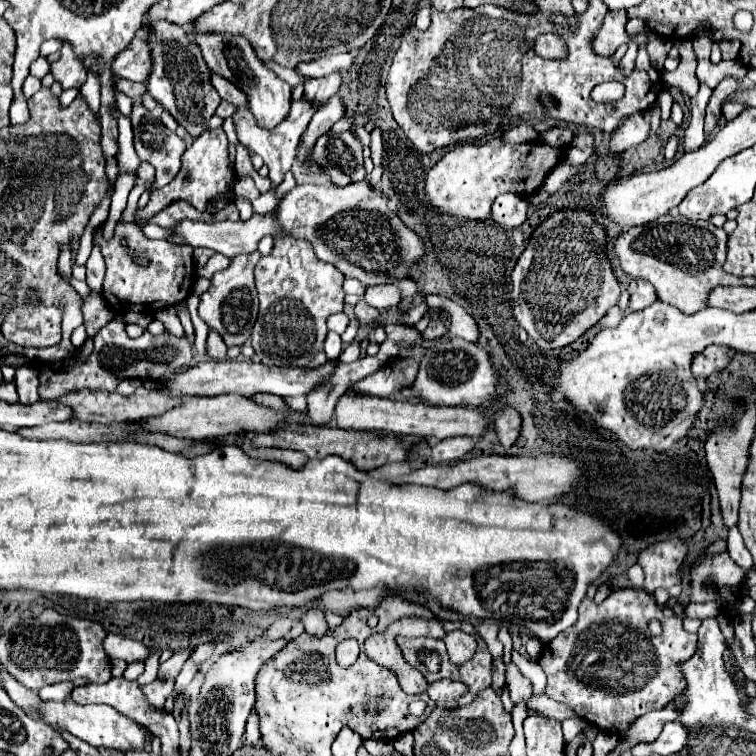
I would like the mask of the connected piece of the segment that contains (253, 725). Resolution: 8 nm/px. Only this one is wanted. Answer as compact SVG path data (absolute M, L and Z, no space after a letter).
M252 712L252 716L248 718L248 724L246 724L246 734L244 734L244 742L248 746L256 746L260 742L260 732L258 732L258 716L256 712Z

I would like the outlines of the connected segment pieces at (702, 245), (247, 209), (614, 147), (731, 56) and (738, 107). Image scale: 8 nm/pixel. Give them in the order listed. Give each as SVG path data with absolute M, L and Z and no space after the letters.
M662 216L654 222L648 222L646 226L634 226L630 230L624 230L616 240L612 252L618 256L622 270L630 280L644 278L656 288L658 300L676 306L684 314L694 314L702 308L706 308L706 290L712 290L714 286L728 286L728 284L746 284L748 278L734 278L722 270L722 262L726 260L726 242L728 234L724 228L716 228L710 222L690 222L682 216Z
M236 197L234 204L239 211L240 220L248 220L253 215L251 202L249 200Z
M648 111L629 116L613 132L609 144L606 142L606 150L617 154L645 141L650 133L650 119Z
M721 40L718 42L721 50L722 59L724 60L736 60L738 58L741 42L739 40L726 41Z
M726 102L722 107L722 115L725 116L726 121L729 122L736 118L743 109L743 104Z

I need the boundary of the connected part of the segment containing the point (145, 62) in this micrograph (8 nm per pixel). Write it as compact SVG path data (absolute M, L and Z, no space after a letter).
M138 34L134 42L130 44L130 50L126 54L118 54L114 58L114 72L120 78L132 80L132 82L146 82L152 72L152 54L146 38Z

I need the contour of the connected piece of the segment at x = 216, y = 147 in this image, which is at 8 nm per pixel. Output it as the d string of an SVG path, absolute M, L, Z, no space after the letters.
M222 128L208 130L206 134L202 134L202 138L196 138L194 144L182 154L182 166L180 166L178 176L168 186L154 190L146 206L136 210L134 222L150 220L152 216L156 216L160 210L164 210L176 200L184 200L192 204L196 210L204 212L212 200L216 200L218 196L228 196L234 188L234 182L236 178L234 178L234 170L230 168L230 158L228 158L228 138Z

